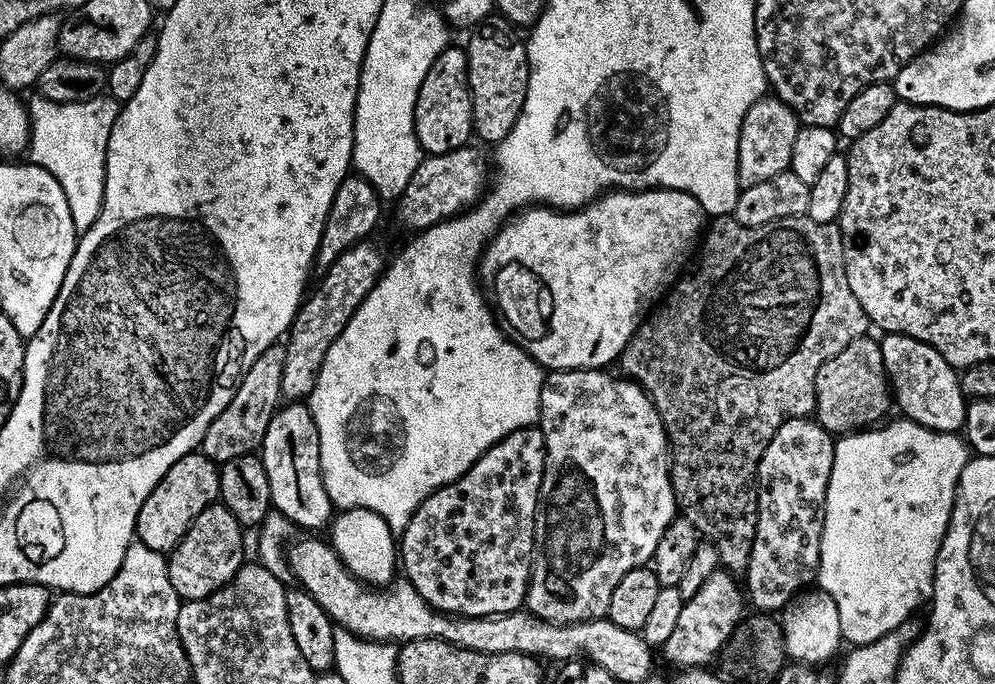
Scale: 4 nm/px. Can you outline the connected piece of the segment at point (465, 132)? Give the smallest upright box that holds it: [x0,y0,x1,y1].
[414,46,473,156]

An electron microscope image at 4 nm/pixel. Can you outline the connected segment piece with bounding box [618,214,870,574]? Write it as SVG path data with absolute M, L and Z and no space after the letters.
M801 214L775 220L766 226L747 228L737 222L735 215L718 216L707 225L699 241L695 260L696 269L693 272L685 271L663 297L659 307L636 329L636 333L632 335L630 342L624 347L623 354L620 355L618 367L626 375L636 379L633 381L647 392L662 418L664 433L668 436L670 445L672 489L676 495L679 515L689 520L705 541L713 544L718 550L721 565L729 573L744 574L748 571L758 526L757 489L754 485L762 454L766 454L766 446L770 446L774 434L778 434L778 430L786 421L793 418L808 418L815 413L818 370L826 361L834 358L834 354L842 354L842 350L846 350L846 346L850 346L854 338L865 335L869 331L870 321L846 282L844 247L840 241L840 229L835 223L814 222L807 214Z

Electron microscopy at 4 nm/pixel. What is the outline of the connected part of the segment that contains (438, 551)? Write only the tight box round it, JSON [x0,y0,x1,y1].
[398,427,544,618]

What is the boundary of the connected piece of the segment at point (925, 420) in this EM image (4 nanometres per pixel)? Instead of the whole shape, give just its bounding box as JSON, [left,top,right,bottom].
[880,332,968,433]

